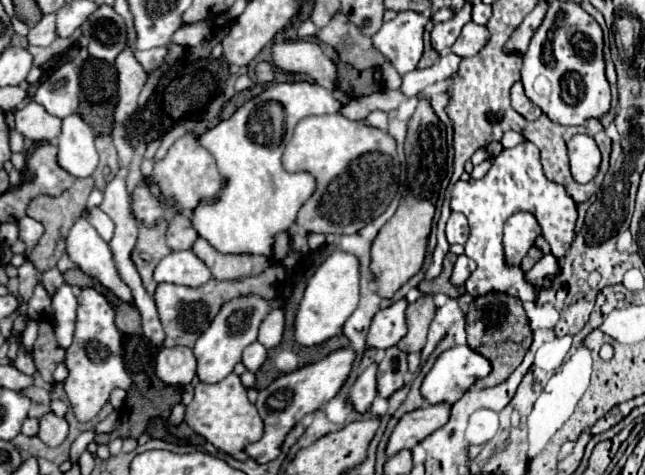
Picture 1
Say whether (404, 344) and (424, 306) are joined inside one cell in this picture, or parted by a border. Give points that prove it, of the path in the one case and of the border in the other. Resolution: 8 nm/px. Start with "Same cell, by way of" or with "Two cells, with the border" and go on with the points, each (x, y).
Same cell, by way of (405, 344)

